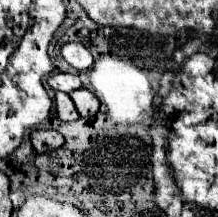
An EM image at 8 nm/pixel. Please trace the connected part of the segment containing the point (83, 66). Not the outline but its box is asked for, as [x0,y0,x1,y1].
[60,42,94,70]

